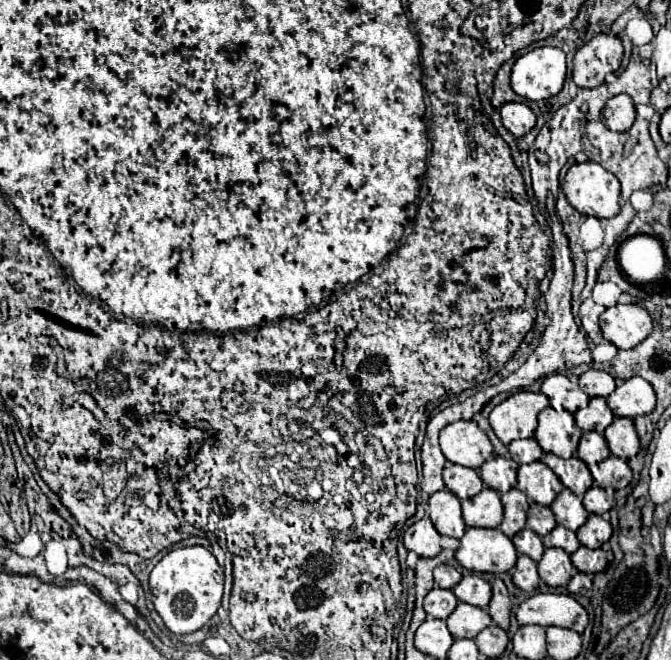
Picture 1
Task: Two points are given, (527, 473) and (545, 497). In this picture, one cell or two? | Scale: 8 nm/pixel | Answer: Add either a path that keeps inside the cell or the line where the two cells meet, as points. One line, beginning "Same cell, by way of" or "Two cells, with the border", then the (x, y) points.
Same cell, by way of (532, 485)

